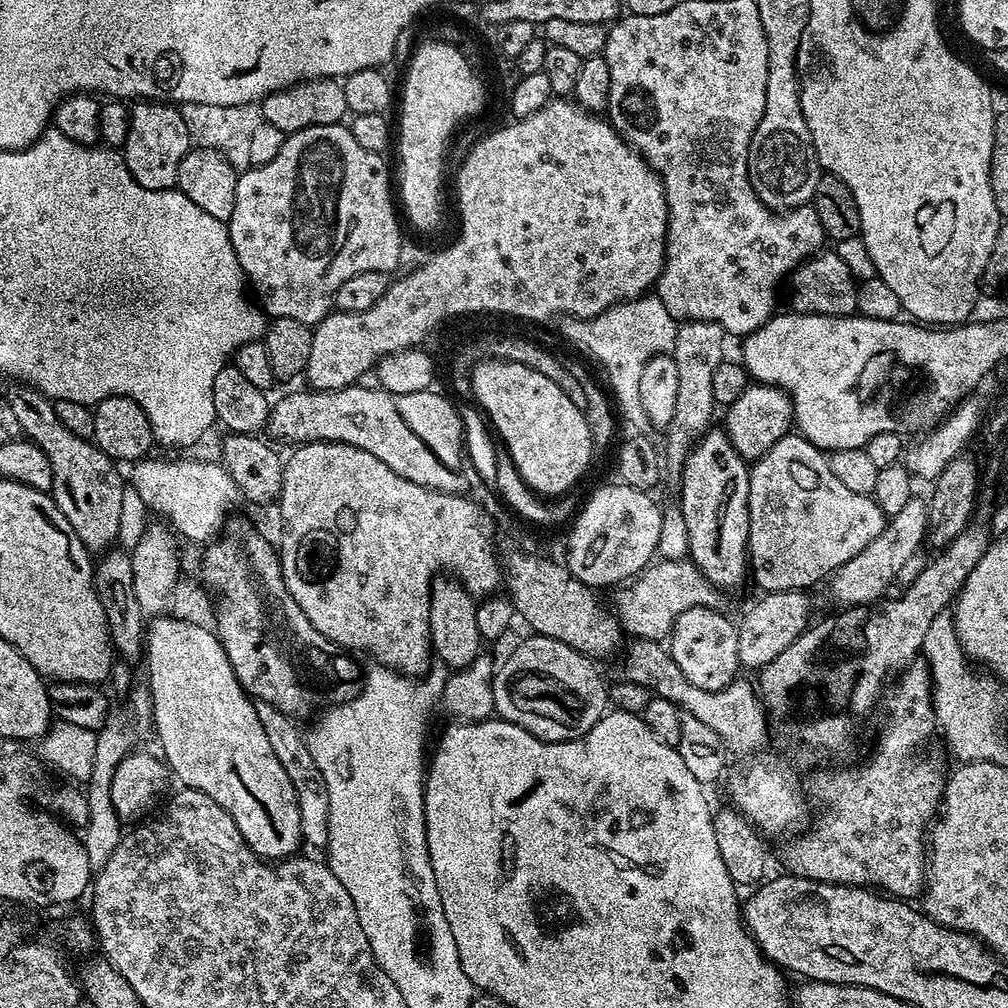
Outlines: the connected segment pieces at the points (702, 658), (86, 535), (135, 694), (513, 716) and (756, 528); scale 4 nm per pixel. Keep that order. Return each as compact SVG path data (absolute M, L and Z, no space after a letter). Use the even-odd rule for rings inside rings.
M702 606L682 610L666 637L667 650L672 660L678 662L678 670L682 670L694 686L702 686L702 690L722 690L738 676L737 625L733 621L731 624L722 613Z
M35 390L16 392L9 398L8 404L12 407L12 416L16 424L24 428L23 435L32 443L37 444L46 454L52 471L52 487L50 495L52 501L66 514L66 522L74 526L74 534L84 543L85 548L92 554L103 554L113 547L118 540L118 521L122 515L122 490L126 487L126 480L120 477L117 465L111 458L96 447L92 440L83 440L76 434L70 434L62 422L58 422L58 414L54 414L54 403L47 396Z
M140 684L128 696L126 704L118 711L109 713L105 725L96 733L96 753L92 772L86 781L88 790L84 792L87 802L87 822L82 830L81 844L87 856L87 862L94 872L99 871L109 861L110 855L117 848L117 844L123 836L124 830L119 815L115 812L111 798L112 778L120 762L128 754L124 744L130 740L139 741L144 728L151 725L152 721L152 695L149 689Z
M535 634L529 637L529 640L520 640L513 653L496 669L492 679L495 715L501 720L522 726L531 736L549 744L577 740L579 736L585 736L609 707L608 691L606 684L600 681L600 676L596 673L597 665L578 650L566 646L566 642Z
M789 434L778 442L774 442L774 446L770 446L770 450L766 450L766 454L762 454L762 458L758 458L751 465L748 477L750 478L750 494L748 495L748 547L746 549L746 560L750 565L750 576L756 579L757 586L761 588L759 590L761 593L808 590L811 584L816 583L820 579L823 581L825 577L835 572L837 568L841 568L846 562L850 562L850 558L854 558L854 554L866 550L866 546L870 546L870 542L874 542L874 538L878 538L878 534L884 532L886 515L883 508L880 507L872 496L854 494L854 490L849 490L835 476L834 470L830 470L828 456L821 449L815 448L805 436Z

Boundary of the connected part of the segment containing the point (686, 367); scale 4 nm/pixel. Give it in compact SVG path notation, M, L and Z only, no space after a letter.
M690 320L677 327L676 344L670 355L678 366L678 402L674 406L674 418L666 429L666 444L664 448L662 446L667 471L669 468L673 474L683 469L693 446L713 423L712 411L717 411L718 408L714 398L714 370L718 370L718 366L725 359L724 340L726 341L724 329L714 322Z

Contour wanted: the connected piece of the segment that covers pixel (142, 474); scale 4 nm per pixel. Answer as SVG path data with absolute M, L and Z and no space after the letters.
M145 458L131 465L130 486L138 490L138 498L146 502L149 513L156 512L181 537L208 542L221 531L224 511L238 499L236 484L223 463L207 464L204 460L152 460Z

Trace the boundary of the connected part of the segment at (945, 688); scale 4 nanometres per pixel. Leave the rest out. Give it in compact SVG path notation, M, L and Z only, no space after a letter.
M941 614L930 622L930 630L924 639L922 649L923 659L928 661L932 669L932 709L936 712L936 726L939 735L944 735L948 748L957 756L957 761L967 762L987 757L988 752L1000 740L1000 688L997 677L992 674L975 676L967 668L964 647L960 645L960 639L956 636L956 628L952 624L951 615Z

